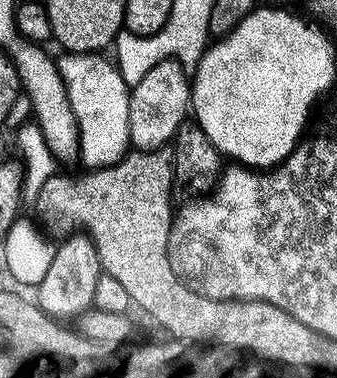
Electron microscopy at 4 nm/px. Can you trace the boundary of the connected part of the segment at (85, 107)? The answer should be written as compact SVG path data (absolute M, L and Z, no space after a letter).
M64 54L61 55L58 60L58 67L60 70L60 77L64 79L64 86L68 91L68 101L70 106L74 110L74 118L78 122L80 127L80 155L79 159L84 160L84 168L88 170L95 170L97 168L109 168L114 166L118 161L124 159L130 151L130 145L132 142L132 135L130 134L130 102L132 101L132 92L129 89L128 83L122 78L119 68L111 59L107 60L107 55L104 54Z

